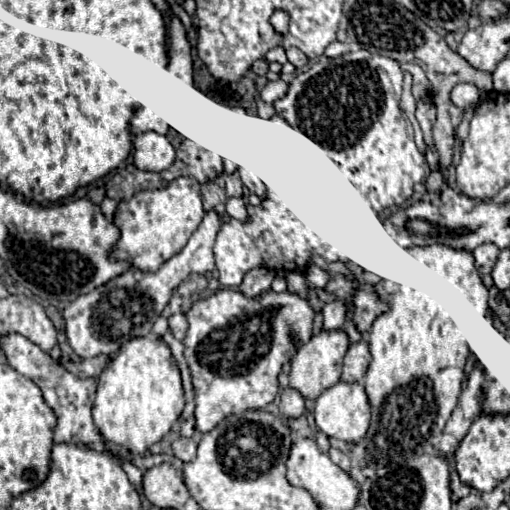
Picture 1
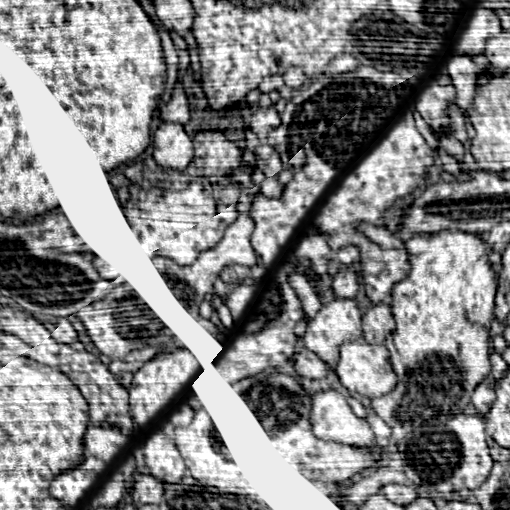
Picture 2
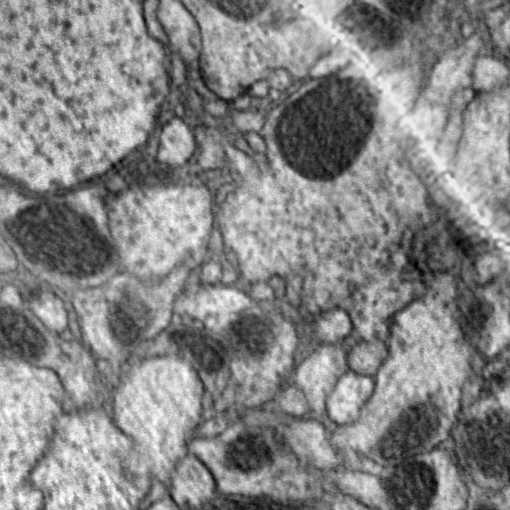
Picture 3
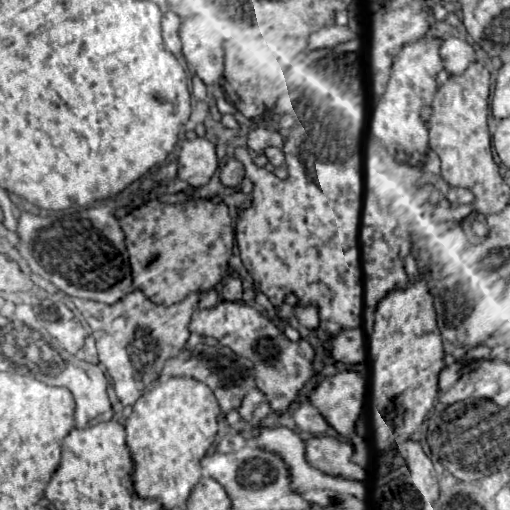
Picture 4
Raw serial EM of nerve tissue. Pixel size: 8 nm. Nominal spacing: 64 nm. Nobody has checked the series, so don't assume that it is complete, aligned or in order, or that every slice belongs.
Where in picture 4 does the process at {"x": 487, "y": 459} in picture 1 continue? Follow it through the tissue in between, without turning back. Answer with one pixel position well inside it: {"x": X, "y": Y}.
{"x": 494, "y": 415}

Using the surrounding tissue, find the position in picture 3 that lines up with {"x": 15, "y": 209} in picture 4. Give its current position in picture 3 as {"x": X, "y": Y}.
{"x": 1, "y": 191}

